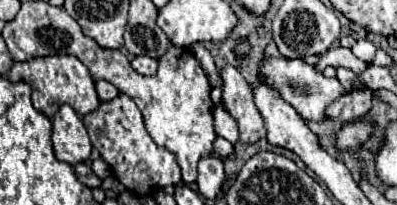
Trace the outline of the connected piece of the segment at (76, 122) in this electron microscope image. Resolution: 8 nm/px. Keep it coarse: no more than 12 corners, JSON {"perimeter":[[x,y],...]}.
{"perimeter":[[64,104],[52,118],[56,158],[88,160],[92,144],[80,116]]}

